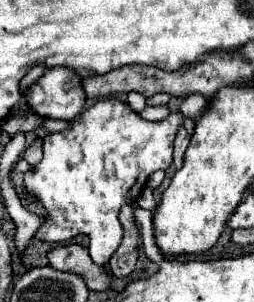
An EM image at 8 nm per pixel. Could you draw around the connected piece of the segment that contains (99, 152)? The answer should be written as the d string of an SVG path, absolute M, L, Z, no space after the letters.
M100 99L100 101L92 103L92 105L88 105L88 107L82 111L82 115L78 115L78 117L70 123L68 129L64 129L64 131L60 131L60 133L50 133L50 135L46 135L46 137L44 137L44 157L42 157L42 161L40 161L38 165L34 165L30 171L24 173L24 187L26 187L28 191L32 191L32 195L36 195L38 201L48 209L46 225L42 225L42 227L38 229L36 237L42 239L42 241L52 241L52 243L54 243L54 241L66 241L66 239L70 239L70 237L74 237L74 235L88 235L88 237L90 237L90 245L88 245L88 247L90 247L90 257L92 257L92 261L94 261L96 265L102 265L102 267L108 265L108 261L112 259L112 255L116 253L116 249L118 249L120 243L122 243L122 223L120 223L120 219L118 219L118 213L120 213L122 205L128 203L130 199L136 199L136 197L142 193L142 189L146 187L148 177L150 177L154 171L158 171L158 169L168 169L168 167L172 165L172 143L174 143L174 137L176 137L178 129L182 127L182 121L184 121L184 115L182 115L182 113L170 113L164 121L158 121L158 123L146 121L146 119L142 119L128 103L124 103L124 101L120 101L120 99Z

